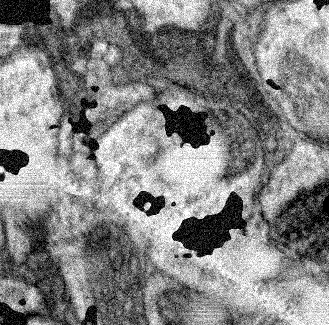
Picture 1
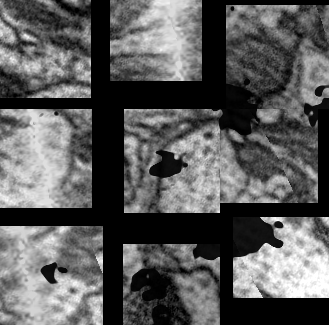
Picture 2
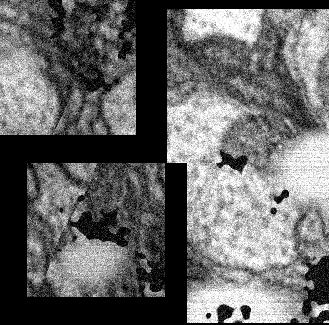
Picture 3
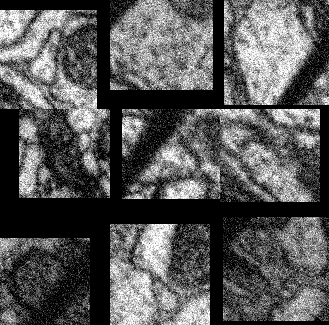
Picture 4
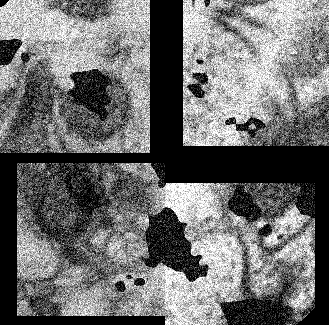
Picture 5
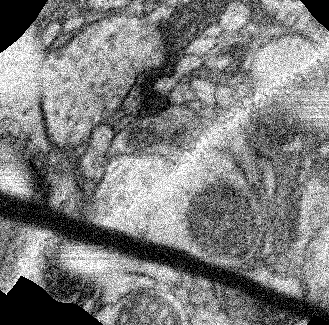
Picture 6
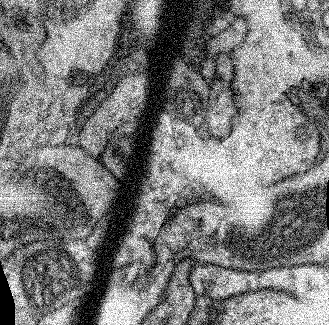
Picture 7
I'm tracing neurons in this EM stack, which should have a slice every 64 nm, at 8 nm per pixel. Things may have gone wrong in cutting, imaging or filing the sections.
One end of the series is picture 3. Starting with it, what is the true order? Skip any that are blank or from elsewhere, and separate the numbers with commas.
3, 1, 5, 6, 4, 2, 7

